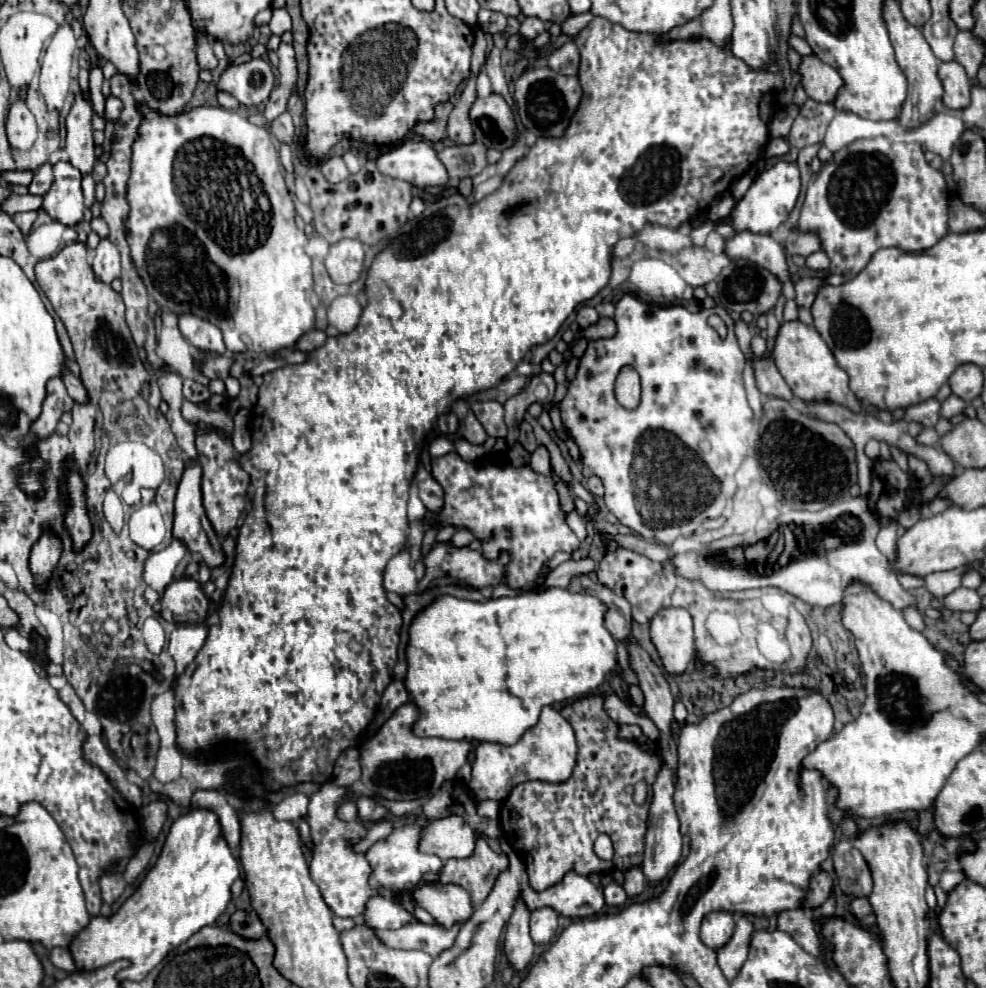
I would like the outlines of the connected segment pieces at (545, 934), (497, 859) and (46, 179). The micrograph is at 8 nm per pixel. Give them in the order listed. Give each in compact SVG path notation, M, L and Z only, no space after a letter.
M542 907L532 911L530 931L534 943L548 943L558 929L558 913L552 907Z
M482 837L476 841L476 855L472 859L448 859L444 863L440 883L464 887L472 895L472 901L480 905L492 891L496 877L508 867L508 857L496 855Z
M44 163L36 173L34 173L34 179L32 183L28 185L30 193L32 195L46 195L50 191L54 183L54 173L52 173L52 165L50 163Z

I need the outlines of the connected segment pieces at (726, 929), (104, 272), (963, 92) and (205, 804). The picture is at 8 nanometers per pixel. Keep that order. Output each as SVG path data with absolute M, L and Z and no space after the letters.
M718 911L712 915L706 915L700 929L700 939L710 949L724 947L734 933L734 917L732 913Z
M102 239L94 249L92 269L104 283L112 283L116 277L120 277L120 251L110 239Z
M958 61L940 63L938 77L944 85L942 103L948 109L964 109L970 105L970 83L964 67Z
M200 789L192 795L190 807L216 811L224 827L224 835L228 835L228 843L232 843L232 849L238 849L236 843L240 843L240 823L236 823L236 811L232 811L232 805L226 801L226 795L222 791Z

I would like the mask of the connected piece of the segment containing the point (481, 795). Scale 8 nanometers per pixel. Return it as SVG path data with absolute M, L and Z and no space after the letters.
M544 707L538 725L528 729L518 743L482 743L480 747L476 747L476 761L472 765L472 779L468 783L468 789L474 793L476 801L504 801L510 791L524 781L538 779L548 783L564 783L574 773L576 755L578 745L572 725L556 709Z

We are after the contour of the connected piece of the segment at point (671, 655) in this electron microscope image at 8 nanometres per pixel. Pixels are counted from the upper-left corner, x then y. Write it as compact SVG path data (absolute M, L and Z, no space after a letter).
M662 607L650 621L650 635L666 671L682 673L694 655L692 615L682 607Z

